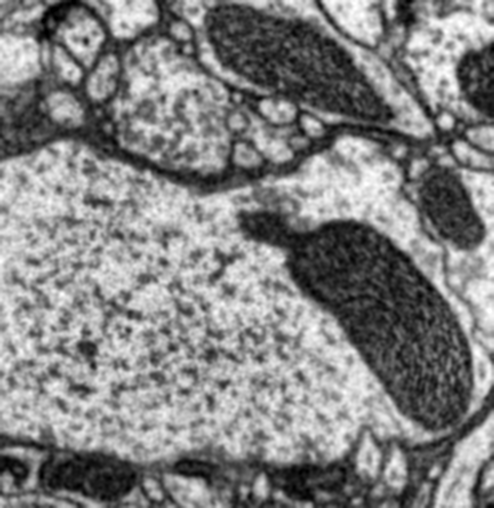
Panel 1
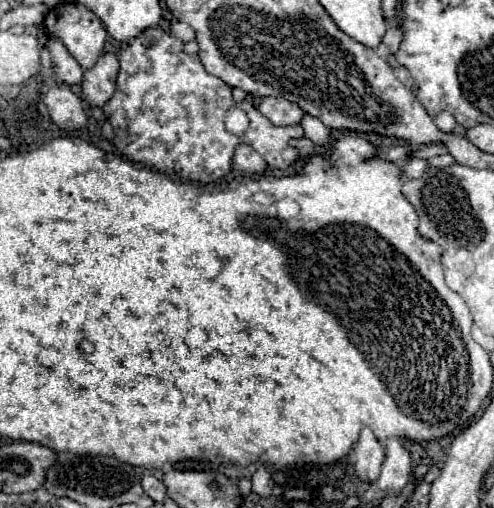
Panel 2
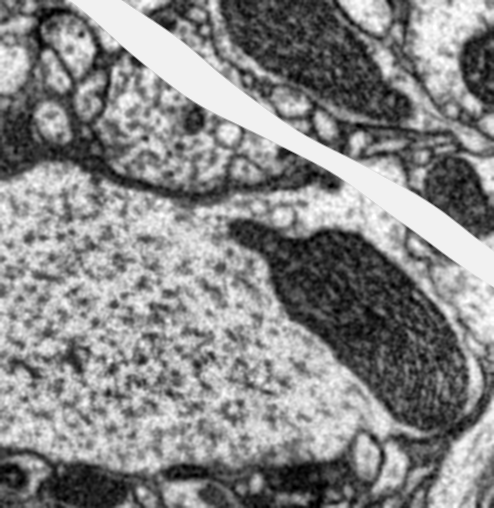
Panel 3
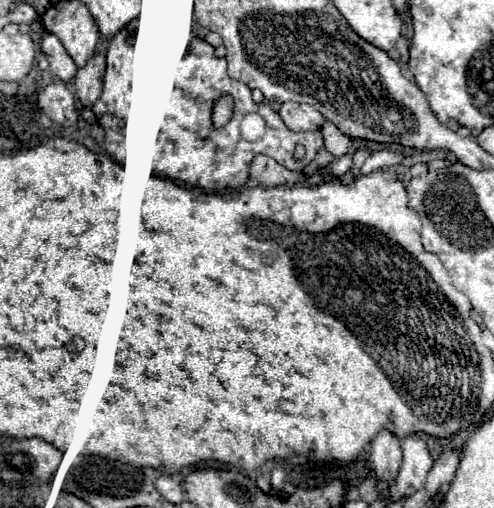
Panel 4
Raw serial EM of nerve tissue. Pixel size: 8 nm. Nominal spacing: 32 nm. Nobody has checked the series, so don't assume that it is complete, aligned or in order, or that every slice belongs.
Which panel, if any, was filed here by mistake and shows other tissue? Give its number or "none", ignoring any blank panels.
none

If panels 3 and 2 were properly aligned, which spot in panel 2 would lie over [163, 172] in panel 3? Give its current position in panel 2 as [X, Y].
[172, 159]

